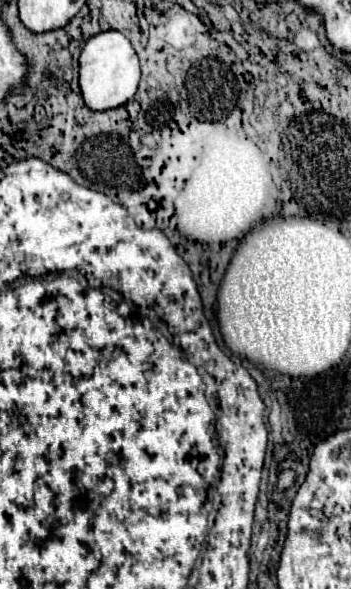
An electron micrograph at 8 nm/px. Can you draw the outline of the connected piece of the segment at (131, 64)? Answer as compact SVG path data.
M115 29L109 31L101 31L97 35L93 35L79 57L81 63L81 71L79 71L79 85L81 85L81 93L85 99L85 105L93 111L105 111L105 109L113 109L119 107L123 103L127 103L129 99L133 99L133 95L137 93L137 85L139 85L139 59L137 53L131 45L131 41Z

